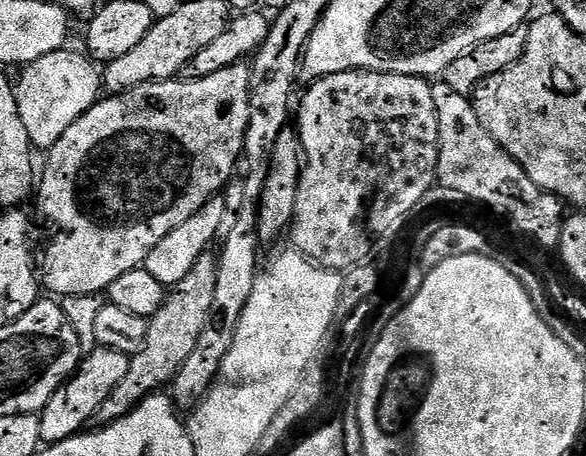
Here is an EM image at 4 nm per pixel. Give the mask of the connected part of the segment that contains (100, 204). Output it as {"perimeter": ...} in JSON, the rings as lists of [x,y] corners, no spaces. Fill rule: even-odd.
{"perimeter":[[[242,62],[227,66],[227,70],[219,70],[215,74],[206,76],[193,76],[186,78],[174,78],[172,80],[155,80],[151,84],[135,86],[125,92],[106,95],[98,99],[97,103],[83,114],[69,127],[67,134],[55,142],[53,148],[48,149],[45,160],[45,169],[40,169],[39,183],[35,188],[35,200],[41,203],[41,212],[57,227],[57,233],[53,236],[53,241],[49,244],[49,249],[45,252],[45,276],[43,272],[43,284],[50,288],[52,295],[57,298],[64,298],[71,294],[101,294],[115,282],[115,278],[127,274],[131,270],[142,267],[147,258],[147,254],[175,226],[183,226],[191,214],[195,214],[206,202],[214,199],[234,179],[233,167],[239,164],[244,150],[244,138],[247,134],[247,126],[251,118],[249,109],[249,70],[250,65]]]}

